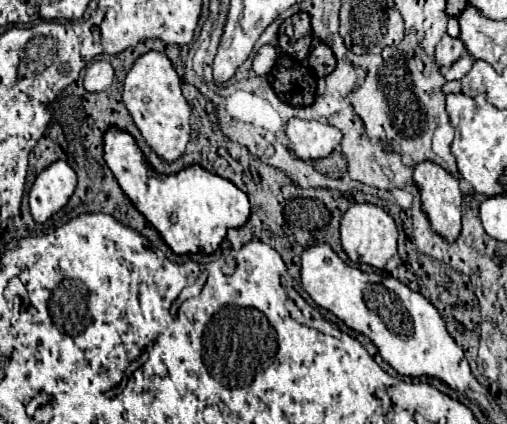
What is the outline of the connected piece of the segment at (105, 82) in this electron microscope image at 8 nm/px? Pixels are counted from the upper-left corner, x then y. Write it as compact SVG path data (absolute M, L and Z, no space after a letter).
M106 60L94 62L86 74L84 74L84 88L88 92L102 92L106 90L114 80L114 70Z

